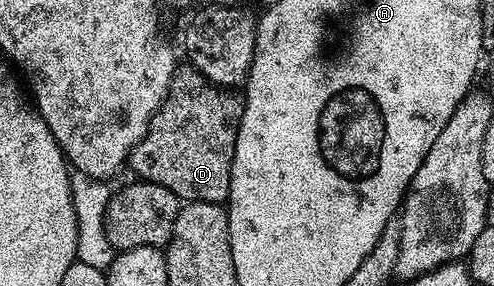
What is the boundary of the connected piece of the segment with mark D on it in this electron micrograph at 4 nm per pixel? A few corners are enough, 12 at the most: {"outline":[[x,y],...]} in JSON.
{"outline":[[200,72],[129,151],[134,177],[182,201],[224,205],[245,105],[213,92],[209,116],[177,104],[201,96]]}

